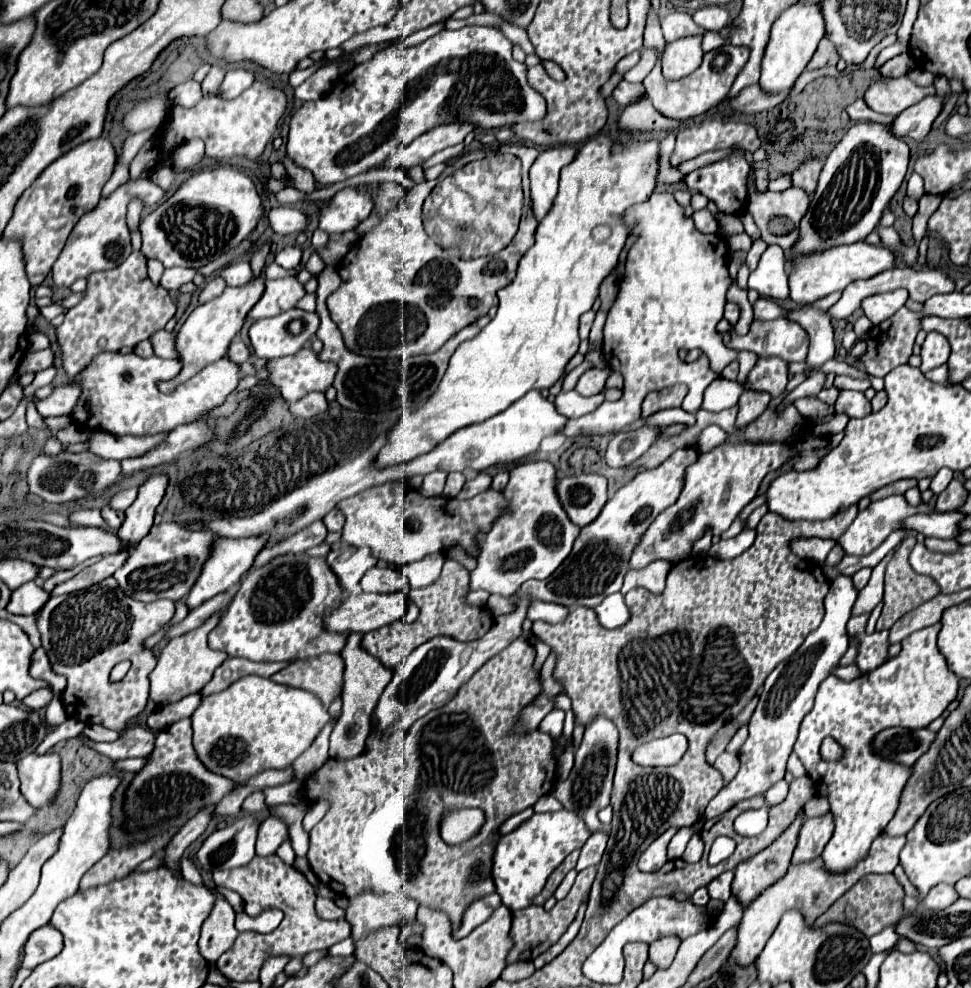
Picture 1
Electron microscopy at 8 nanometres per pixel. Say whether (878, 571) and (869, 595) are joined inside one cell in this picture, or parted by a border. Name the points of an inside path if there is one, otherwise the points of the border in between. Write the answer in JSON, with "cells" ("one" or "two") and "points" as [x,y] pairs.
{"cells":"one","points":[[879,584]]}

